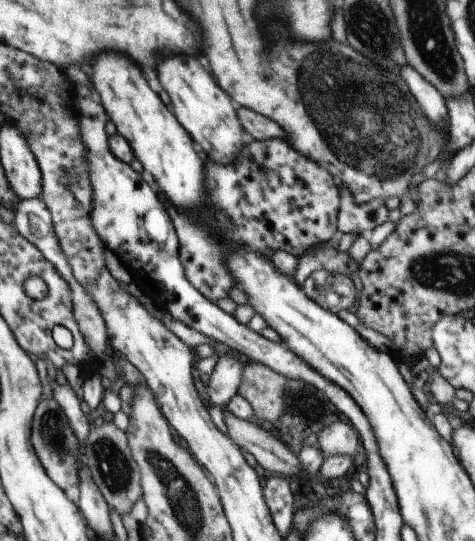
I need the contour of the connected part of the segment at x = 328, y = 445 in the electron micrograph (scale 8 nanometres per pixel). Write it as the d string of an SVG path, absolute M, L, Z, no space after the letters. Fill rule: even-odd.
M334 421L316 436L317 446L325 456L346 455L352 458L357 450L358 435L345 421Z

